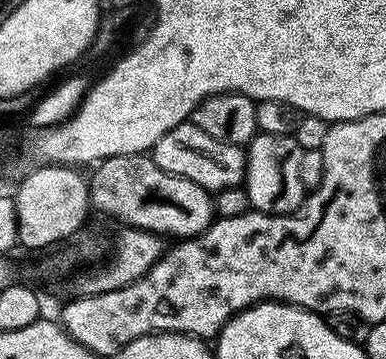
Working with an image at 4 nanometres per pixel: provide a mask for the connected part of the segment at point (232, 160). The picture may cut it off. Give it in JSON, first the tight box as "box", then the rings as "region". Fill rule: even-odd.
{"box":[152,122,246,194],"region":[[[192,122],[168,130],[168,134],[164,134],[164,138],[154,144],[152,155],[160,170],[188,178],[188,182],[196,182],[196,186],[211,194],[237,188],[246,179],[245,147],[241,144],[220,142],[220,138],[204,134],[204,130],[200,130],[200,126]]]}

